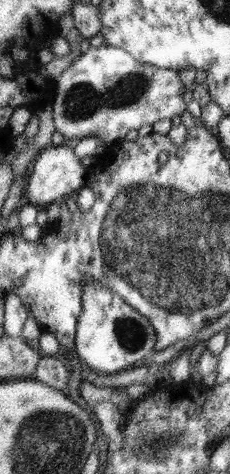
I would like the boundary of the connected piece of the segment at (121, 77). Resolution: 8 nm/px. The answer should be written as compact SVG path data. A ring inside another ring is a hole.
M106 44L99 47L91 46L64 72L57 75L57 86L52 100L55 131L63 134L69 142L97 136L110 144L124 140L130 130L139 130L144 125L152 126L163 118L181 116L187 111L187 104L182 98L184 85L178 75L179 72L175 70L138 62L131 54L120 48Z

